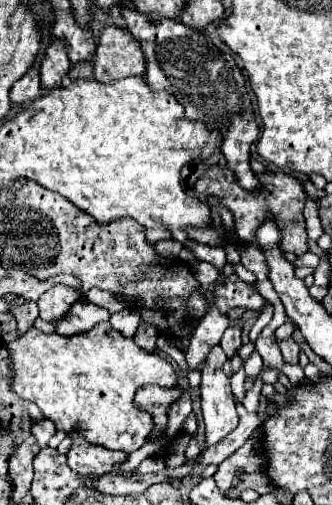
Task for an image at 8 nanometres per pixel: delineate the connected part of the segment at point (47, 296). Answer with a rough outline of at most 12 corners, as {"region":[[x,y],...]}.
{"region":[[54,285],[38,299],[44,321],[62,319],[78,301],[66,285]]}

